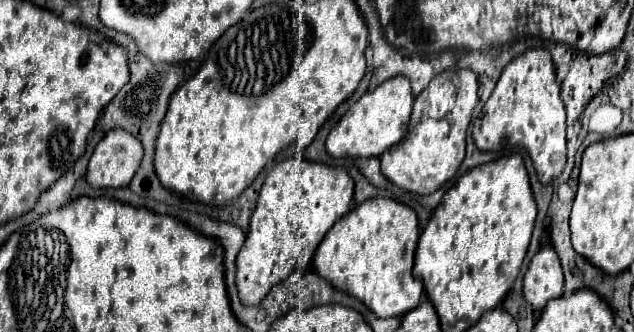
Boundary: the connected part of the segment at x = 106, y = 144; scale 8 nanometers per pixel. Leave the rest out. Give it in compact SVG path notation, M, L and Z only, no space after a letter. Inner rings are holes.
M124 130L106 132L96 144L86 180L92 188L122 188L128 186L142 160L142 144Z

